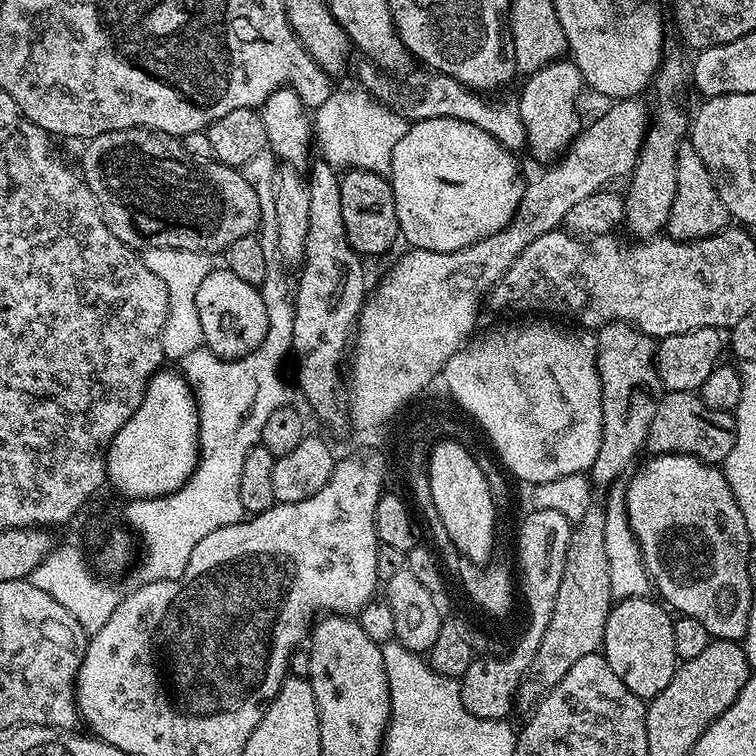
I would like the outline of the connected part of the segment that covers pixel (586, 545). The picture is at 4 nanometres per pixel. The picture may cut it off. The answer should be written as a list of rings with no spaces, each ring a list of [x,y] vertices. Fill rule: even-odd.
[[[594,502],[590,510],[581,520],[572,524],[570,542],[566,546],[566,558],[562,566],[562,582],[558,582],[558,598],[554,602],[554,615],[550,618],[550,626],[546,626],[546,634],[542,634],[542,646],[538,646],[538,654],[534,654],[534,662],[530,662],[528,675],[521,682],[520,688],[516,691],[515,707],[524,711],[524,714],[531,713],[532,709],[539,704],[540,699],[558,682],[562,682],[566,670],[578,662],[578,658],[586,658],[586,654],[600,652],[604,642],[604,631],[608,615],[612,612],[614,599],[611,592],[610,558],[606,552],[606,514],[603,503]]]

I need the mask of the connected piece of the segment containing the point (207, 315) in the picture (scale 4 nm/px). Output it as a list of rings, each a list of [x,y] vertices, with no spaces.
[[[216,266],[202,286],[198,286],[198,318],[202,318],[202,334],[206,347],[222,360],[238,360],[256,349],[266,338],[268,319],[266,302],[257,285],[238,278],[227,266]]]

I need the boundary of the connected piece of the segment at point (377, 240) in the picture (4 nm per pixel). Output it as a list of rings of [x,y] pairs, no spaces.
[[[353,171],[341,179],[340,197],[342,198],[342,222],[346,226],[348,241],[352,249],[359,252],[361,257],[380,256],[395,240],[398,240],[400,236],[400,223],[396,217],[394,190],[387,175],[378,172]]]

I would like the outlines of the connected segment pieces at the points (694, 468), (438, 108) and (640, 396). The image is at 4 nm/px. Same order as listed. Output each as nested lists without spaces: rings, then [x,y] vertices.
[[[665,452],[651,458],[653,460],[641,463],[631,473],[632,481],[623,489],[628,524],[640,547],[651,587],[660,591],[659,599],[673,613],[698,618],[715,639],[743,641],[750,610],[754,607],[754,585],[750,582],[750,574],[746,574],[746,558],[754,542],[748,536],[746,518],[742,518],[742,510],[738,510],[730,482],[726,482],[717,465],[687,456],[685,452]]]
[[[432,74],[429,77],[424,84],[424,89],[417,94],[416,100],[408,104],[406,116],[409,121],[415,122],[426,118],[458,118],[462,122],[470,122],[486,130],[486,134],[493,136],[503,148],[517,150],[516,148],[525,147],[520,105],[515,99],[496,100],[493,104],[487,104],[481,93],[460,84],[454,78],[439,74]]]
[[[617,322],[605,324],[599,329],[596,338],[596,365],[598,378],[602,382],[602,446],[598,446],[598,458],[594,458],[590,469],[591,483],[597,489],[607,489],[612,486],[607,484],[614,483],[624,471],[627,473],[637,463],[636,455],[648,444],[650,422],[654,422],[654,410],[658,410],[662,395],[660,375],[656,369],[656,346],[657,341],[653,337],[640,332],[632,324]]]

